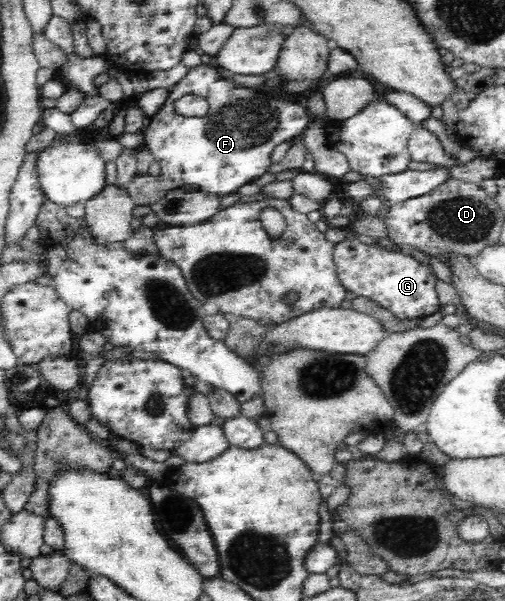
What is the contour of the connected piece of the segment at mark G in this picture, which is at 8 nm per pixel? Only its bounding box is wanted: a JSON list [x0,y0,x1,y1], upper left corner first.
[334,239,439,320]

